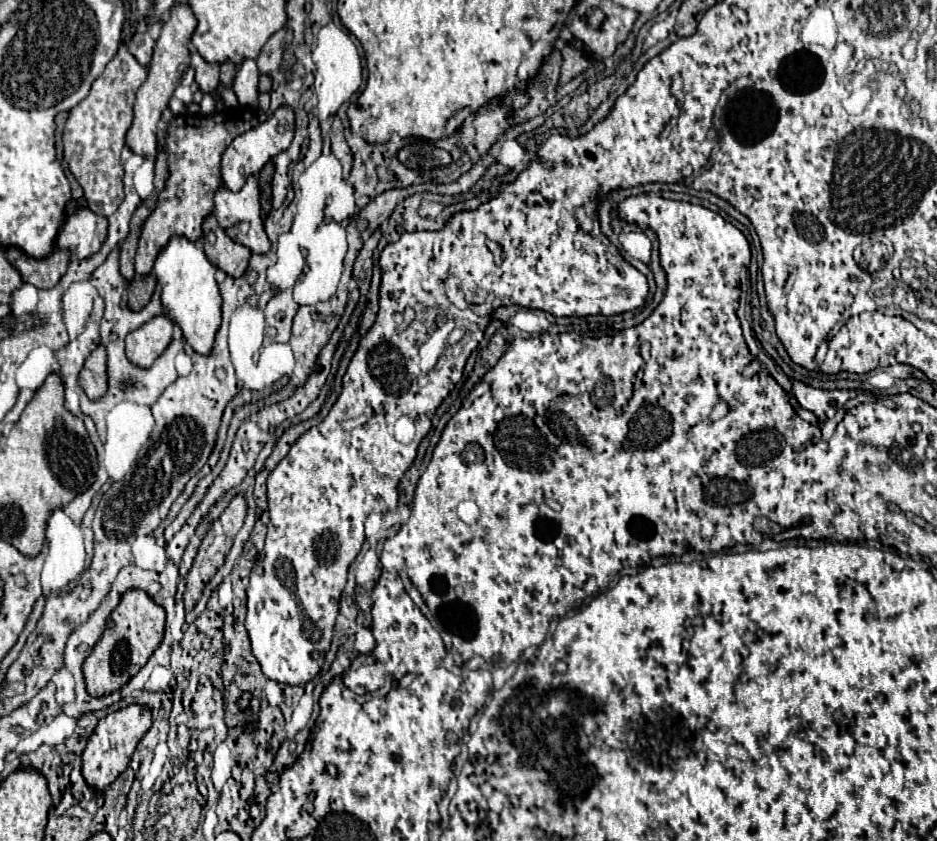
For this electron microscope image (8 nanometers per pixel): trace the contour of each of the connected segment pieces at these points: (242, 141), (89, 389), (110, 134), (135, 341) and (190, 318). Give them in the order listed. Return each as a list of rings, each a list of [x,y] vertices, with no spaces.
[[[279,106],[269,120],[265,120],[257,128],[251,128],[249,132],[237,136],[227,146],[227,150],[223,154],[223,162],[221,162],[223,184],[229,190],[241,190],[243,184],[245,184],[245,180],[247,180],[247,176],[257,174],[273,156],[277,156],[279,152],[287,150],[287,146],[293,140],[293,132],[295,132],[295,116],[293,116],[291,108],[289,106]]]
[[[97,346],[85,360],[79,374],[79,384],[91,400],[99,400],[107,392],[107,356],[105,346]]]
[[[125,40],[119,44],[115,58],[105,72],[93,82],[89,96],[77,104],[67,118],[63,130],[63,148],[69,170],[81,184],[89,210],[101,216],[111,216],[123,202],[123,168],[119,164],[125,146],[125,134],[133,120],[133,102],[139,86],[147,78],[147,68],[141,66],[127,50]]]
[[[163,314],[153,316],[143,326],[127,334],[125,338],[127,358],[141,368],[149,368],[155,362],[155,358],[169,346],[171,340],[173,340],[173,322]]]
[[[173,236],[159,252],[153,264],[153,274],[157,276],[157,282],[161,286],[163,308],[181,326],[187,344],[191,344],[195,352],[207,354],[221,324],[223,300],[219,298],[219,288],[215,282],[215,266],[207,260],[203,248],[185,236]]]

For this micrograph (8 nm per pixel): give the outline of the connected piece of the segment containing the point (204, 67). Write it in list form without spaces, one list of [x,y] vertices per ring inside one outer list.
[[[201,54],[191,56],[191,68],[195,68],[195,82],[205,94],[211,94],[217,90],[219,84],[219,64],[207,62]]]

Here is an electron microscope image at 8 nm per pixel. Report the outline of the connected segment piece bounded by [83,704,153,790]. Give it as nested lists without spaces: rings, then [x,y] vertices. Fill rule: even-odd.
[[[141,704],[125,706],[117,712],[107,714],[105,718],[101,718],[97,728],[89,736],[87,748],[83,752],[83,776],[87,778],[87,784],[91,784],[97,790],[107,788],[129,766],[131,754],[133,754],[135,746],[139,744],[139,740],[143,738],[143,734],[151,728],[151,722],[153,722],[151,710]]]

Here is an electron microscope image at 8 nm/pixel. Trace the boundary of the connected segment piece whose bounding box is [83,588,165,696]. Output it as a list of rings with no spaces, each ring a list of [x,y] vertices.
[[[133,588],[123,592],[117,608],[107,618],[107,628],[91,654],[83,662],[83,676],[87,684],[87,692],[91,696],[103,696],[119,690],[139,668],[149,660],[153,650],[163,640],[165,628],[165,610],[149,598],[145,590]]]

